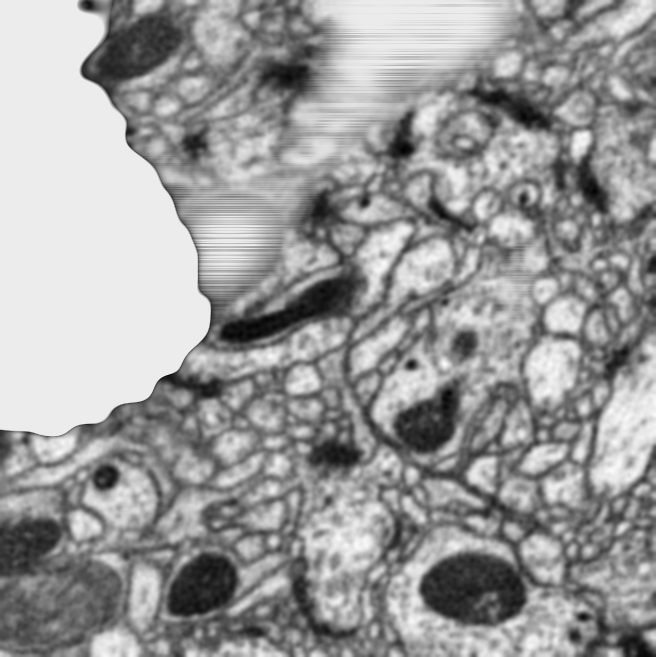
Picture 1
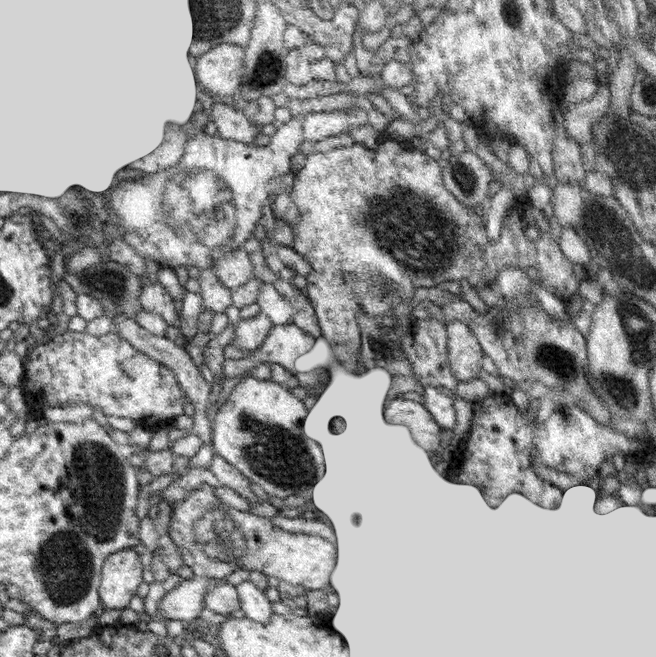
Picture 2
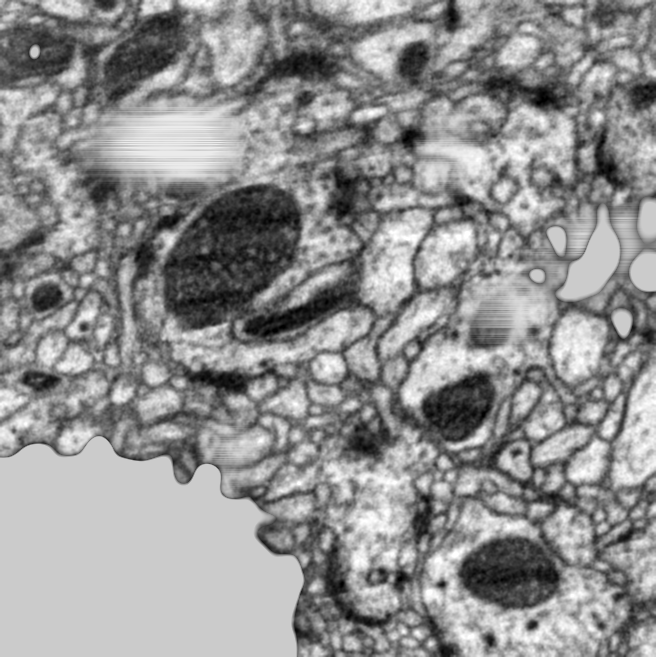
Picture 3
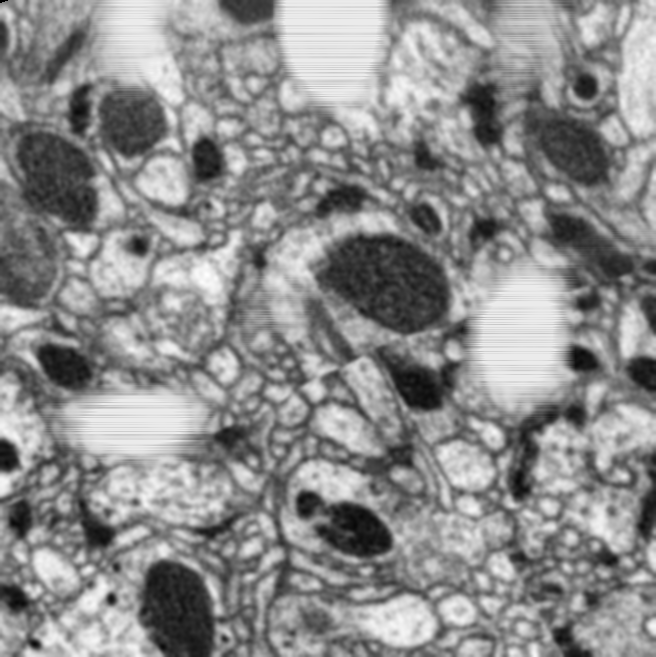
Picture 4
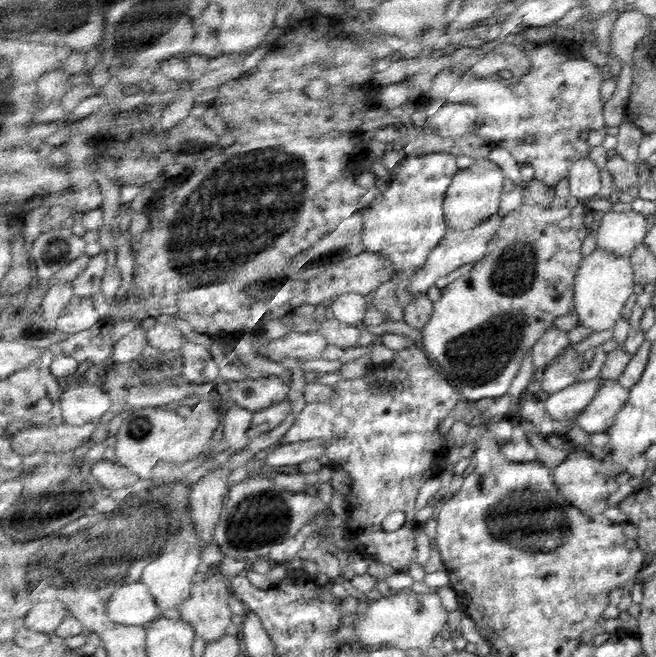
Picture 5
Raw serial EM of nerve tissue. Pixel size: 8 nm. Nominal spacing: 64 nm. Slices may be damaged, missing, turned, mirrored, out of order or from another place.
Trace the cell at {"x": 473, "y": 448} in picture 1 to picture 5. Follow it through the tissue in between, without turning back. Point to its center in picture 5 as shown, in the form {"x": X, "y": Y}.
{"x": 555, "y": 343}

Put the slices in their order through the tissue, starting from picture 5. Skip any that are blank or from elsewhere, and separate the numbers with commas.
5, 3, 1, 4, 2

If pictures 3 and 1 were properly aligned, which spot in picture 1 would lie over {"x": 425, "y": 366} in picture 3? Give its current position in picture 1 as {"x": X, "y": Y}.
{"x": 399, "y": 379}

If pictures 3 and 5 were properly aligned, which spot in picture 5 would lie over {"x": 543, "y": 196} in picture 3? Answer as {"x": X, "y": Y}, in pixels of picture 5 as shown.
{"x": 569, "y": 145}

